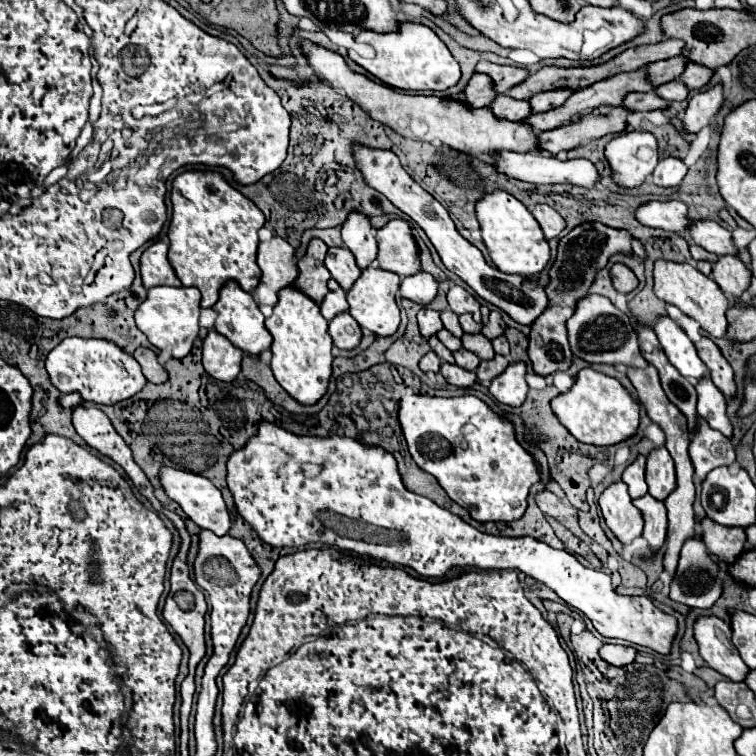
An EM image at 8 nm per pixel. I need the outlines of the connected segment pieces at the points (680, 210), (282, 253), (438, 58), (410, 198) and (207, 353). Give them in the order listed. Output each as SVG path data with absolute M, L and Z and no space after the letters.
M669 200L669 202L649 202L637 208L637 218L641 224L675 232L675 234L685 234L687 226L691 224L691 218L687 216L687 206L679 200Z
M273 236L269 242L259 244L257 264L261 268L261 282L255 288L259 296L259 304L275 306L279 300L279 290L291 286L297 278L297 264L293 262L295 248L279 238Z
M403 22L401 32L389 32L389 34L375 34L369 30L361 30L355 38L355 42L369 44L375 50L375 58L363 58L359 52L349 50L349 58L365 68L369 74L379 78L383 84L389 84L399 90L447 90L455 86L461 78L459 64L447 50L447 46L439 40L439 36L423 26L413 22Z
M355 144L353 148L355 148L357 166L363 172L367 184L371 188L379 190L391 204L395 204L419 228L423 228L423 232L427 234L427 238L435 246L441 262L445 264L445 268L455 272L467 286L471 286L479 298L483 298L485 302L501 308L517 324L523 324L523 326L531 326L535 322L535 318L539 314L543 314L543 310L547 308L545 288L539 286L537 282L531 282L531 280L523 278L523 276L501 274L495 266L487 266L483 254L457 232L457 228L455 228L453 220L449 218L447 210L403 170L403 166L399 164L399 158L391 150L371 150L371 148L365 148L365 146L359 146L359 144Z
M209 330L203 340L203 368L209 376L223 382L233 382L239 376L239 366L243 360L243 352L235 348L225 336Z

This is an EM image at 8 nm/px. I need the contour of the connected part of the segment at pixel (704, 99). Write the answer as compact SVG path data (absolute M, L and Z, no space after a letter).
M721 84L709 88L707 92L697 92L685 110L683 116L683 132L697 134L701 128L705 128L711 118L719 112L723 102L723 88Z

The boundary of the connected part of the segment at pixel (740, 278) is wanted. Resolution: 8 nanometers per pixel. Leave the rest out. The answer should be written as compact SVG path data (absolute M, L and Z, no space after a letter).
M721 256L713 264L711 276L719 284L719 288L731 298L739 298L751 280L751 272L737 256Z

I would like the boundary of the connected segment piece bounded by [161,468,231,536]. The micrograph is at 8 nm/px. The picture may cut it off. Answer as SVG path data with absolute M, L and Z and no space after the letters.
M163 468L161 470L161 484L167 492L167 496L175 502L181 504L181 508L185 510L185 514L199 524L203 530L211 530L217 536L225 536L231 528L231 518L225 506L225 500L221 496L221 492L201 474L193 474L193 472L185 472L185 470L175 470L175 468Z

